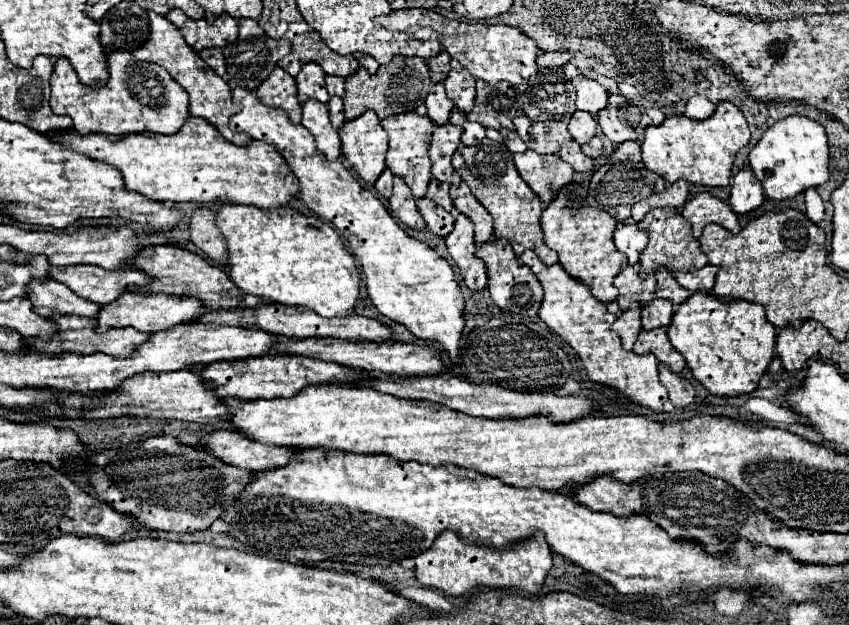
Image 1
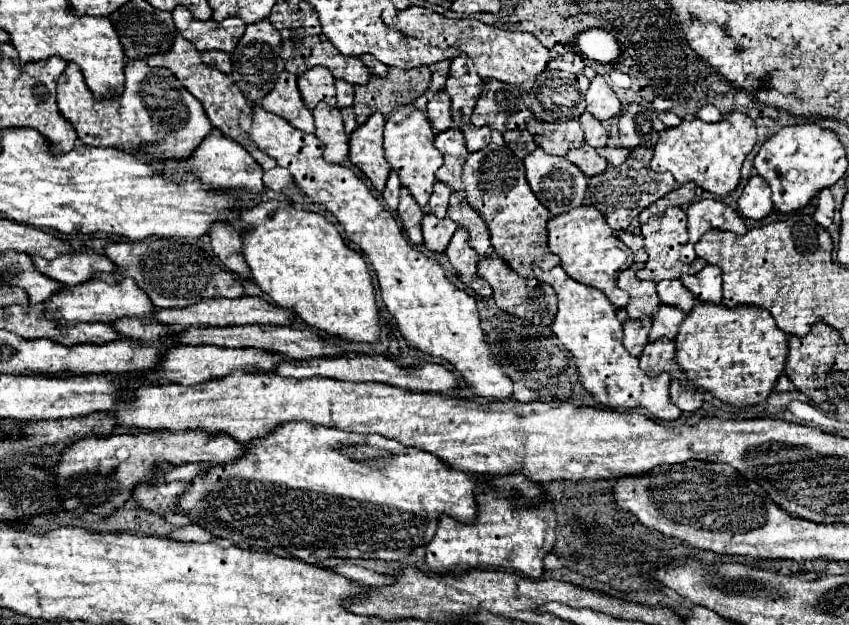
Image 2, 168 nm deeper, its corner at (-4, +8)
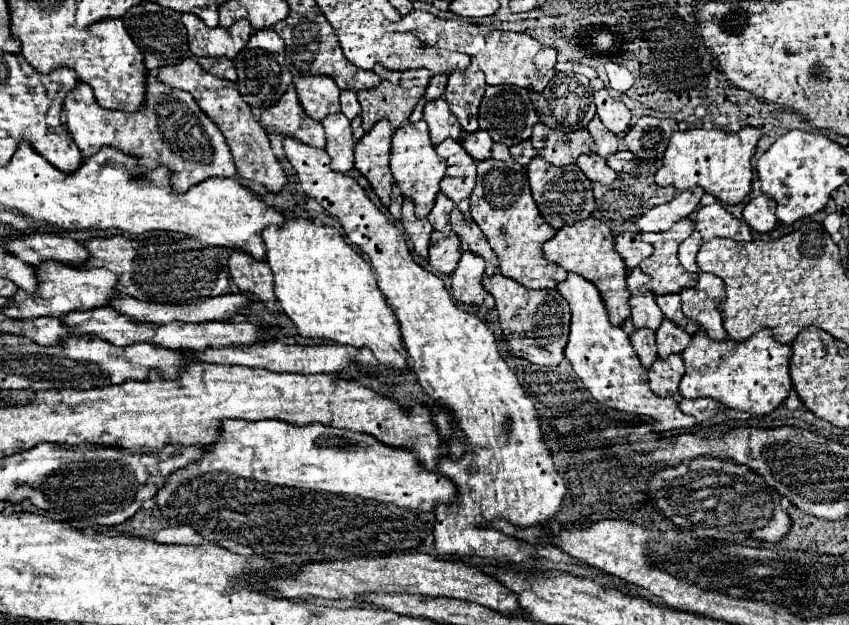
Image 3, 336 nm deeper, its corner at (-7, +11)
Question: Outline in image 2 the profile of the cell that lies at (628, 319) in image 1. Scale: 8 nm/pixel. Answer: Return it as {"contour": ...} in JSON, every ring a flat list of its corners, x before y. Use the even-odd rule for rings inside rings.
{"contour":[[640,318,640,320,626,320,624,322,624,348,640,358,644,346,648,344,648,332,650,332,650,320,648,318]]}

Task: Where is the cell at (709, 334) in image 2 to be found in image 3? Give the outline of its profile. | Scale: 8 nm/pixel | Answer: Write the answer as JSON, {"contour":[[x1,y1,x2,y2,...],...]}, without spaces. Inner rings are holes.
{"contour":[[763,329,745,341,707,339,705,331,691,337,687,351,683,351,685,375,679,385,683,397,713,397,721,405,747,411,753,415,767,415,779,407,791,389,789,379,791,347,773,339,771,329]]}

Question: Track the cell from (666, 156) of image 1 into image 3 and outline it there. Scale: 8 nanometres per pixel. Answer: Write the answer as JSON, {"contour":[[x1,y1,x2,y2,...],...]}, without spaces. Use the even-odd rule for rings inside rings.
{"contour":[[693,127,687,131,675,131,663,153,663,163,655,173,657,185,673,185,679,191,687,191,695,185,715,195,725,203,741,203,751,191,751,157,755,153,761,131,757,127,743,127,739,133,727,133,723,129]]}

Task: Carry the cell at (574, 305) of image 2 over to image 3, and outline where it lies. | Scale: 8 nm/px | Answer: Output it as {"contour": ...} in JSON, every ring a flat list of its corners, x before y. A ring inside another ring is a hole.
{"contour":[[569,273,567,279,559,283,557,291,571,307,571,331,565,347,565,357,571,361,583,385,591,391,593,399,601,401,611,409,619,409,641,417,653,417,661,421,665,431,689,429,691,425,695,425,695,417,685,415,677,407,677,401,673,397,659,397,649,389,647,369,635,355,627,333,619,325,613,325,609,321,603,297,591,281,575,273]]}

